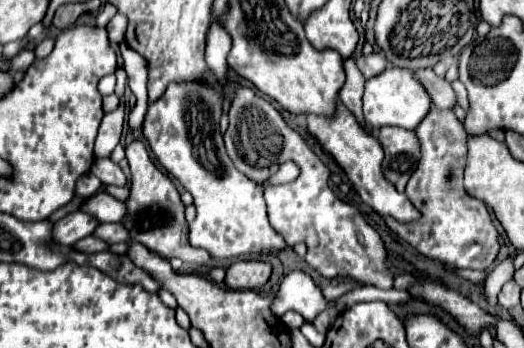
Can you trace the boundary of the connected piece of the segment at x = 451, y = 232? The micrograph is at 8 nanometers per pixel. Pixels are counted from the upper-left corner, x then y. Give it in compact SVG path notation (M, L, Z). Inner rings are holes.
M432 108L424 120L416 126L420 140L420 162L412 172L406 196L422 214L416 222L398 222L386 218L386 226L420 254L448 262L456 268L486 270L498 256L498 232L490 220L488 208L482 200L474 200L464 192L462 172L466 164L466 132L452 110Z

